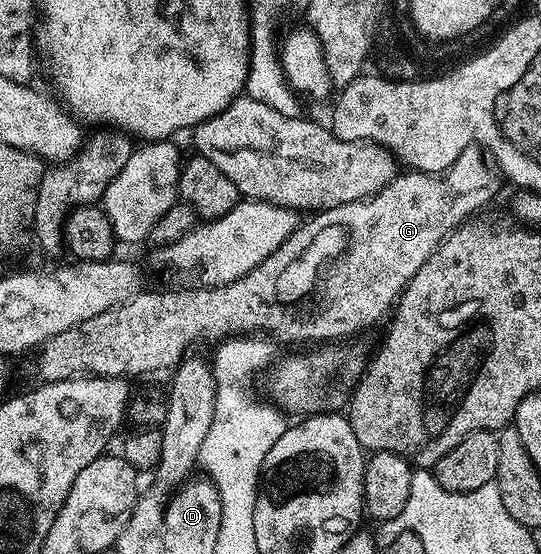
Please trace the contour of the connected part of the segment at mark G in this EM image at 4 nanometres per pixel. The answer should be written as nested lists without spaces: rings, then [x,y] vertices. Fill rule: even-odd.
[[[471,147],[462,152],[456,159],[456,163],[452,163],[452,167],[448,167],[443,173],[420,173],[417,171],[402,171],[397,177],[392,179],[392,183],[388,183],[388,187],[384,187],[376,195],[372,195],[368,199],[360,199],[352,203],[344,203],[340,207],[332,207],[331,209],[323,209],[315,212],[313,215],[299,224],[298,229],[292,235],[288,235],[288,239],[284,239],[284,243],[280,243],[280,247],[276,247],[276,251],[272,251],[272,255],[268,255],[268,259],[264,259],[264,263],[260,263],[252,271],[248,271],[246,275],[235,281],[228,282],[226,285],[203,285],[199,284],[198,289],[166,289],[163,293],[145,293],[139,291],[130,297],[124,303],[120,303],[116,307],[112,307],[108,311],[100,311],[100,315],[92,315],[92,319],[84,319],[84,323],[76,323],[76,327],[68,327],[68,331],[60,331],[60,335],[56,335],[50,341],[46,341],[37,350],[38,356],[38,373],[42,376],[43,382],[47,381],[63,381],[69,377],[80,377],[89,375],[91,377],[125,377],[127,379],[135,379],[141,373],[154,373],[157,369],[173,370],[183,357],[191,352],[190,349],[197,343],[201,337],[207,337],[208,340],[217,342],[219,339],[225,339],[231,335],[242,335],[247,331],[257,331],[262,335],[269,335],[271,338],[282,341],[318,341],[314,343],[334,343],[337,337],[350,337],[353,333],[358,333],[361,329],[366,329],[369,325],[374,324],[382,317],[385,318],[391,312],[392,306],[402,296],[402,291],[406,284],[414,278],[416,271],[420,271],[420,267],[424,267],[433,253],[438,250],[443,239],[447,237],[453,229],[458,228],[463,221],[469,221],[475,216],[477,209],[482,209],[494,196],[498,193],[498,181],[500,182],[500,173],[497,168],[488,160],[487,154],[481,148]]]

